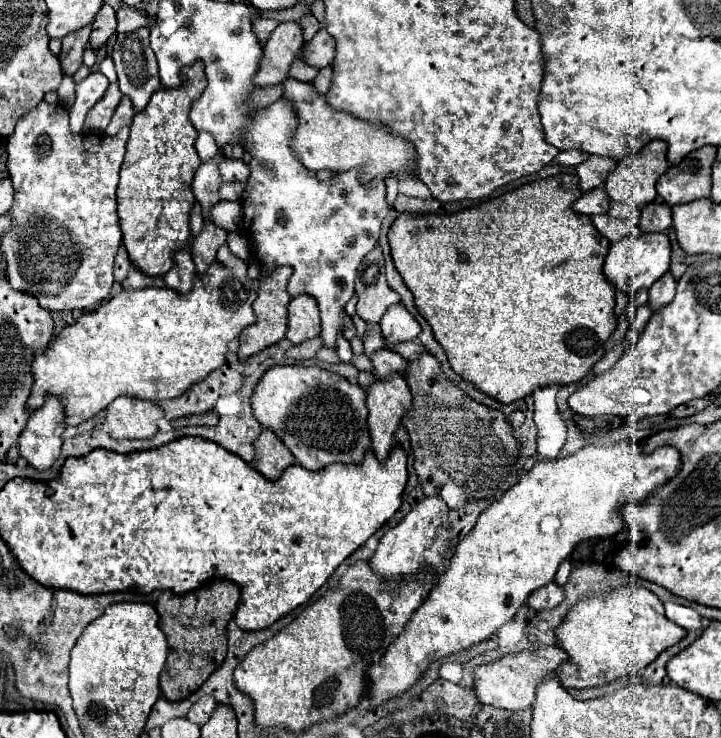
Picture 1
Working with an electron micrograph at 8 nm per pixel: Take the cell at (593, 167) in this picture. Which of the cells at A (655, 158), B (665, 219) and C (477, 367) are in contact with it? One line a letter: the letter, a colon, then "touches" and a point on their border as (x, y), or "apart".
A: touches (609, 172)
B: apart
C: touches (578, 183)

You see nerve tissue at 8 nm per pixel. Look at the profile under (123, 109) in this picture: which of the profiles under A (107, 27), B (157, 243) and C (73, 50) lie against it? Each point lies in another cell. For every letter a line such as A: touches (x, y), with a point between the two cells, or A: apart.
A: apart
B: touches (133, 118)
C: apart

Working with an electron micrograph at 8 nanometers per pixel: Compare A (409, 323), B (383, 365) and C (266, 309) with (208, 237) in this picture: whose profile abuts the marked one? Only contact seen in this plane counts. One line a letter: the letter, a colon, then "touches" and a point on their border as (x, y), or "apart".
A: apart
B: apart
C: apart

